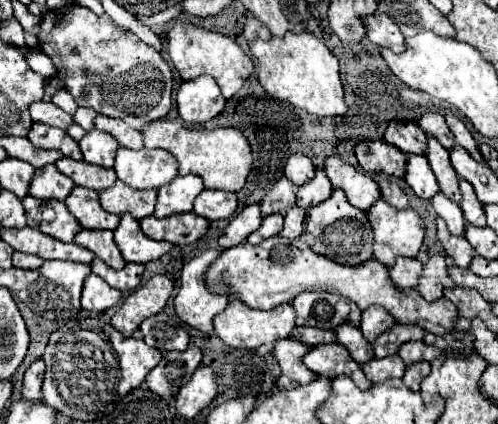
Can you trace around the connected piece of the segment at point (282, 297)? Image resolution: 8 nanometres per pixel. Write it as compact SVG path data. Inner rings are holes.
M259 204L245 206L237 216L231 218L229 226L219 238L219 246L223 250L225 248L229 250L225 250L209 266L205 274L207 286L227 284L231 300L239 300L245 306L257 310L271 310L283 302L291 302L301 292L333 292L349 298L361 310L377 304L385 308L399 324L417 324L423 330L437 336L453 332L457 322L457 306L453 306L447 298L437 302L427 302L413 288L397 288L391 282L387 266L383 266L373 258L361 266L341 266L325 256L317 256L305 242L301 248L301 242L285 240L283 236L267 238L257 246L245 242L247 236L259 228L259 224L261 224Z

